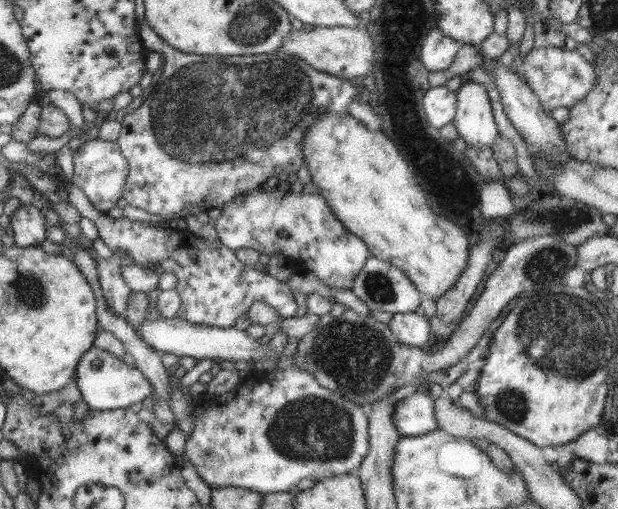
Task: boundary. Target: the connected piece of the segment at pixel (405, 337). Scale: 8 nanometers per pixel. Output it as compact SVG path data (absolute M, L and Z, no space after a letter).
M416 313L395 314L389 322L390 330L402 344L425 348L433 343L430 321L425 315Z

